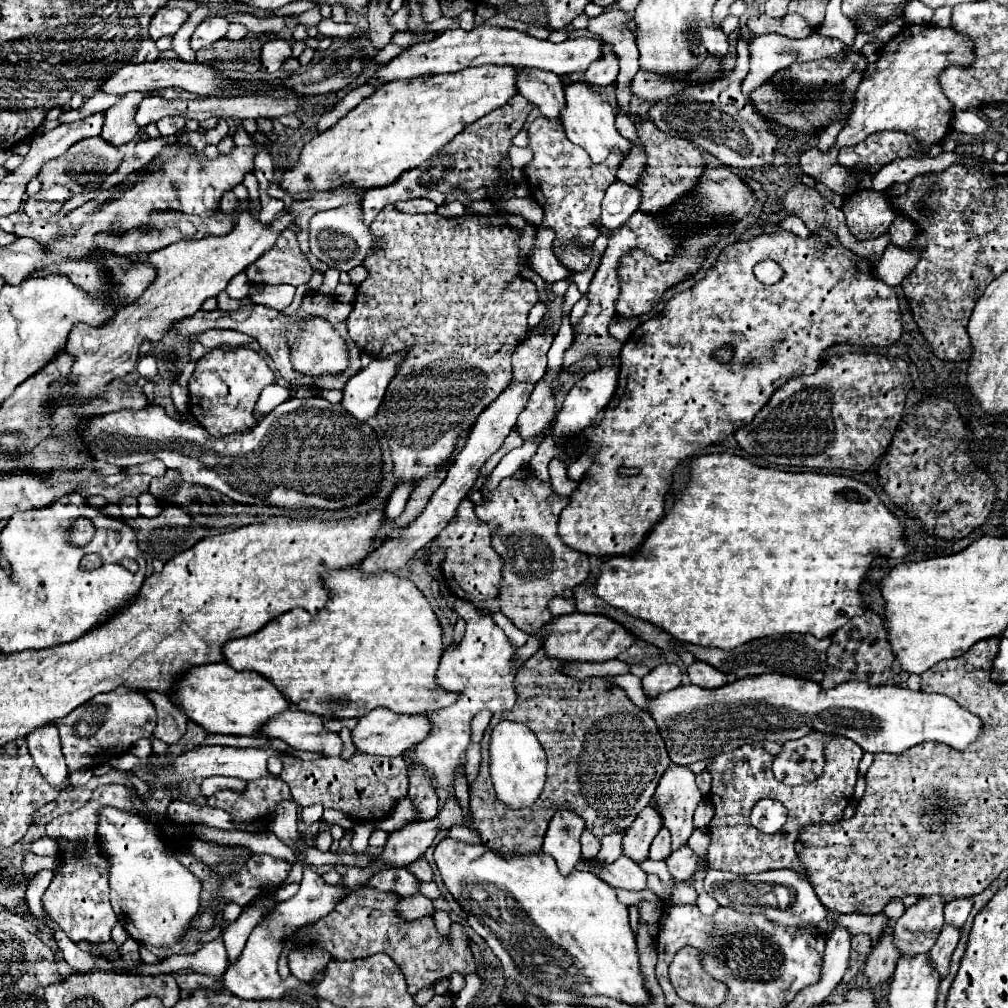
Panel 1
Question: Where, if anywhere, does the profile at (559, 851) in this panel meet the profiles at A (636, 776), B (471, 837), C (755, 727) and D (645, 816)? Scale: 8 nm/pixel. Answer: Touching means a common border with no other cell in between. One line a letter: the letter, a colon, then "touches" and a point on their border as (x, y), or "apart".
A: touches (554, 814)
B: apart
C: apart
D: apart

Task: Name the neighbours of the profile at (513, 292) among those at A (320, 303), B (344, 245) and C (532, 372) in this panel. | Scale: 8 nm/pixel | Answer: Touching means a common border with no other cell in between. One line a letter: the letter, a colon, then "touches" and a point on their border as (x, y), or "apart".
A: touches (346, 322)
B: touches (376, 249)
C: touches (511, 362)

